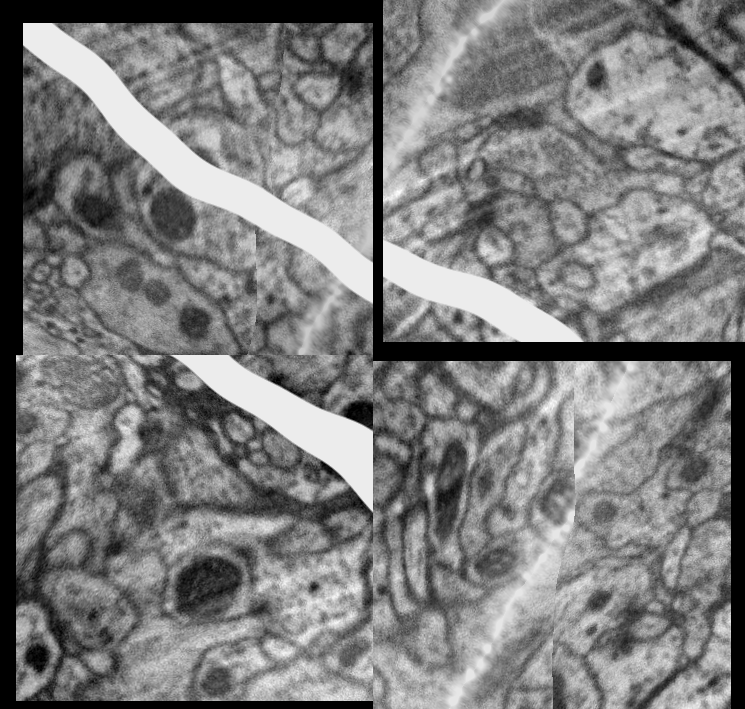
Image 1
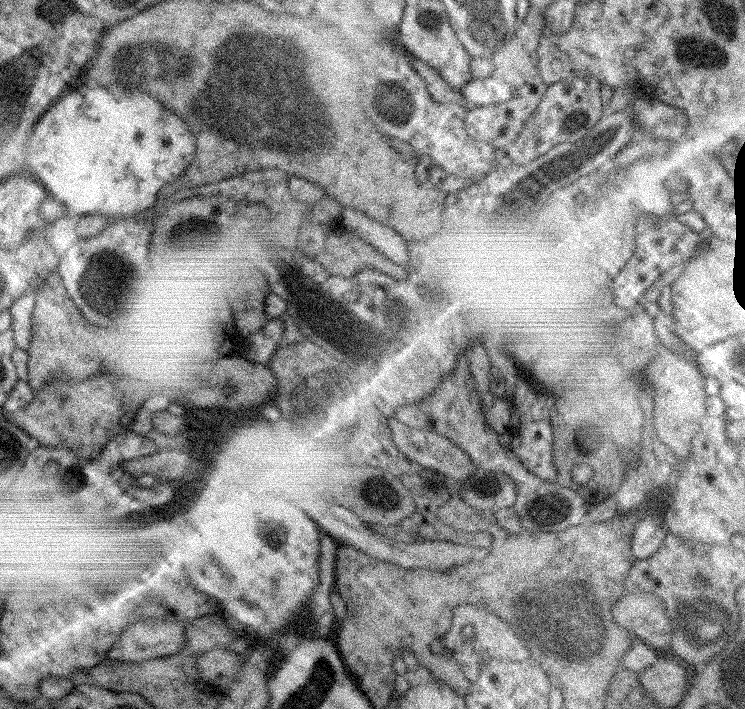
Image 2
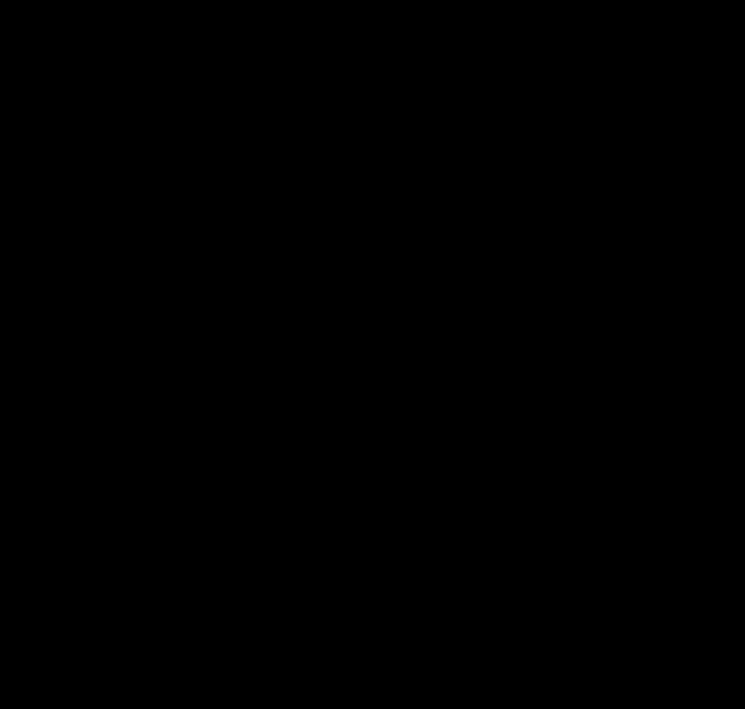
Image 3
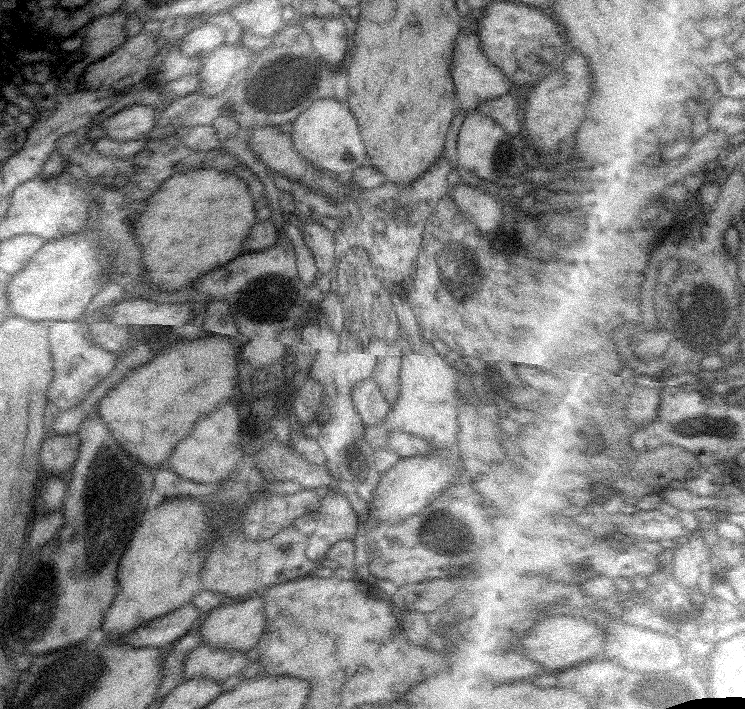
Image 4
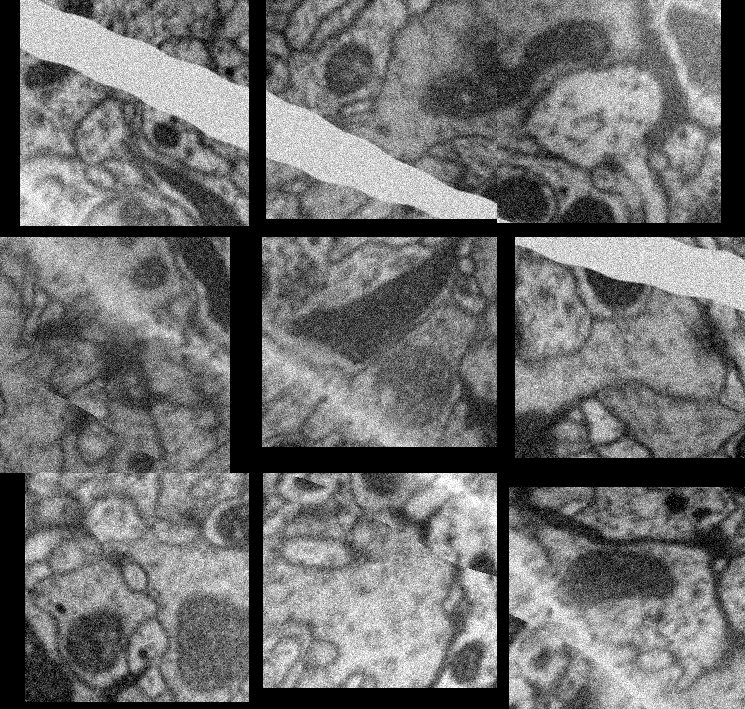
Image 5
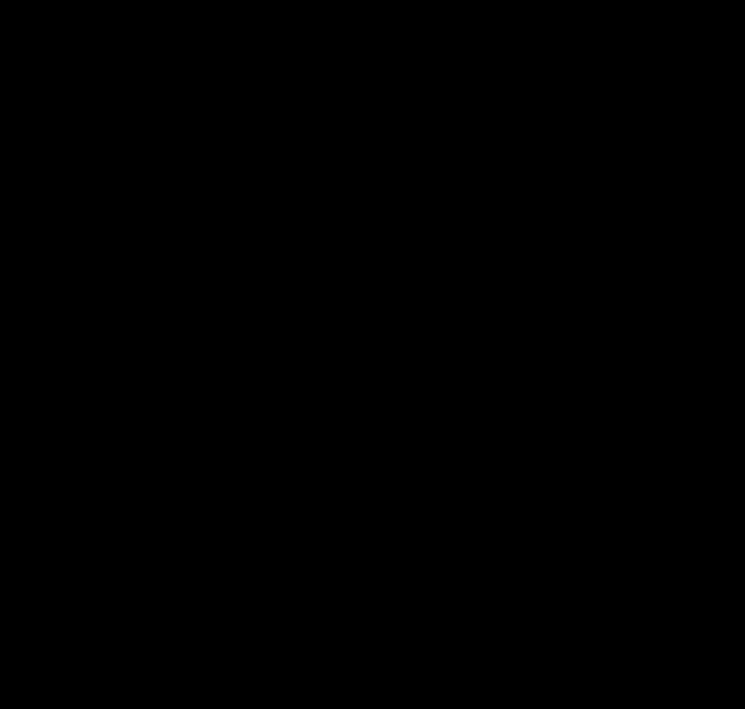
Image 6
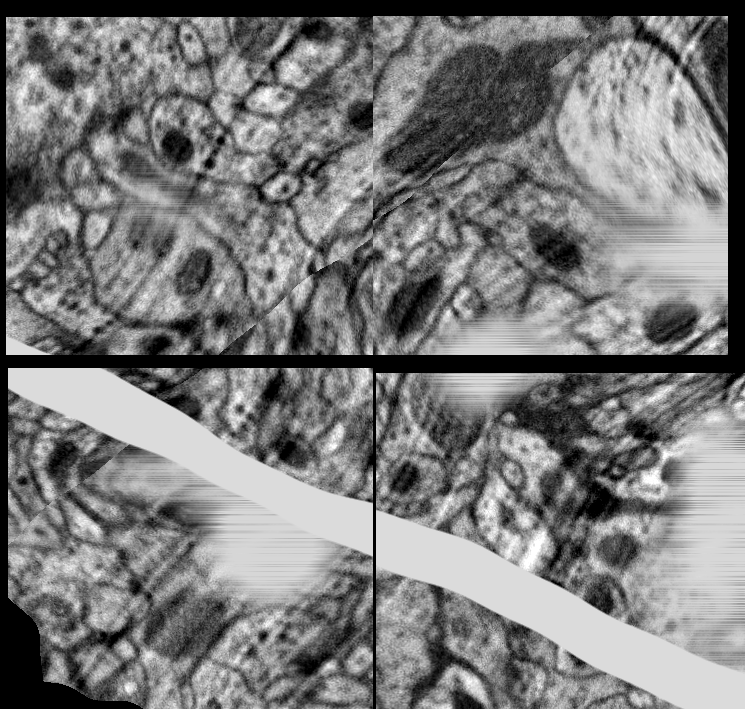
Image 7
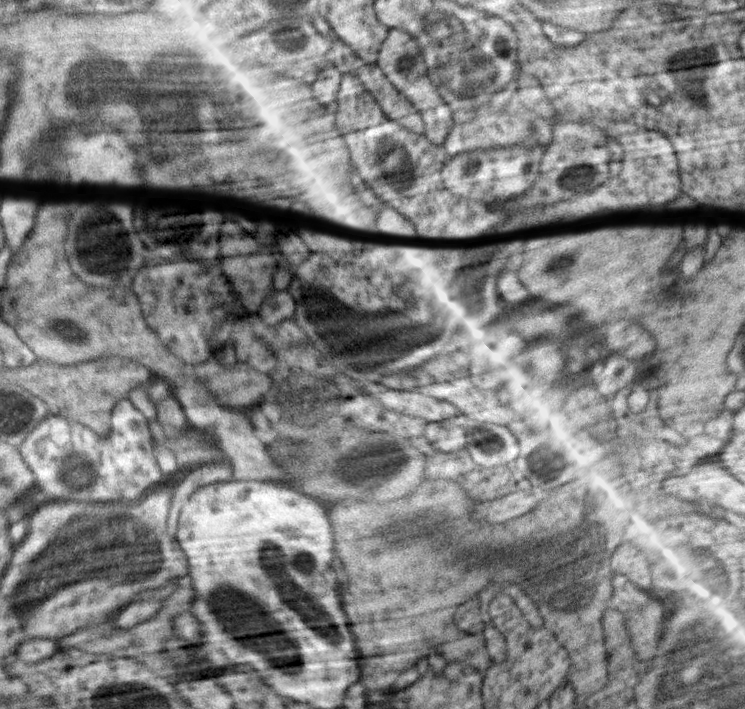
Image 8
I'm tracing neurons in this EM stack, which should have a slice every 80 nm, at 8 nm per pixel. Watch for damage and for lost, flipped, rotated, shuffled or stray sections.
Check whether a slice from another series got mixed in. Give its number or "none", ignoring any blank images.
4

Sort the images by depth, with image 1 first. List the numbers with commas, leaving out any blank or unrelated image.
1, 7, 2, 5, 8

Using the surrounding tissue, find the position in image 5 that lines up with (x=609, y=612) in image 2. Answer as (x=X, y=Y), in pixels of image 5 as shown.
(x=169, y=640)

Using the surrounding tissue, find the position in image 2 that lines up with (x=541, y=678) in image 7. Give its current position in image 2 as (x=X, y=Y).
(x=220, y=663)

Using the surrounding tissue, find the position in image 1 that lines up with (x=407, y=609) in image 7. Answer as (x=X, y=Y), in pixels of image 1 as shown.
(x=30, y=520)

